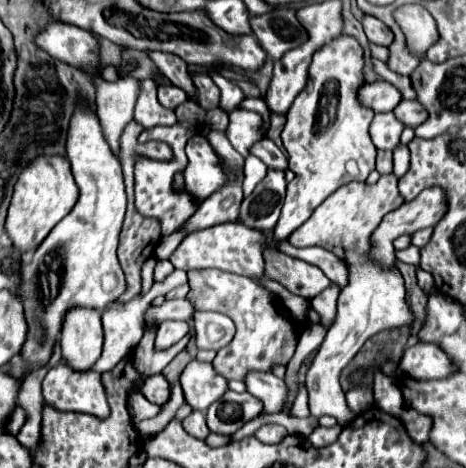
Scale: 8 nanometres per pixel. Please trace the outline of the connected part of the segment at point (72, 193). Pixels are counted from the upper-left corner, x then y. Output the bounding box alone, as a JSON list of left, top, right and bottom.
[5,157,79,255]

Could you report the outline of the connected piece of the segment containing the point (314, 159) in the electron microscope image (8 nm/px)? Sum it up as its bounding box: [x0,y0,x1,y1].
[273,35,377,241]

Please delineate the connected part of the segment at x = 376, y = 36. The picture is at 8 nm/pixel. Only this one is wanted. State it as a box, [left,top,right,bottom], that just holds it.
[363,15,393,47]

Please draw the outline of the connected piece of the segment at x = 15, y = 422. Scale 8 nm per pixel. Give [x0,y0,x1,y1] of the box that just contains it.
[7,403,27,435]

